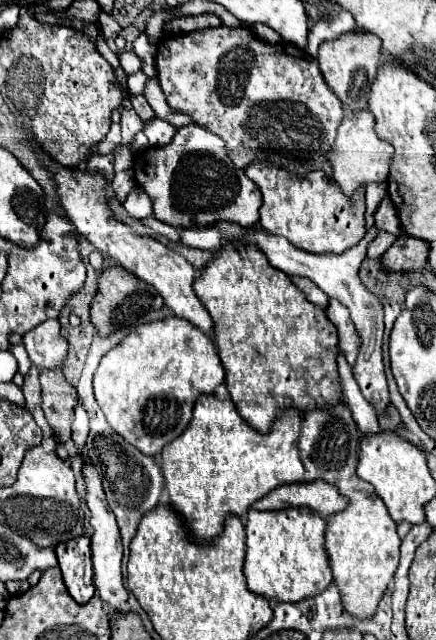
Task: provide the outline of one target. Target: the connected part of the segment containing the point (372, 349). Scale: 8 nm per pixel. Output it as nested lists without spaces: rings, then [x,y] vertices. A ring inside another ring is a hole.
[[[371,227],[367,231],[367,235],[353,247],[349,247],[347,251],[343,251],[341,255],[311,255],[307,251],[299,251],[297,247],[293,247],[287,239],[267,233],[267,231],[249,231],[237,237],[231,237],[233,243],[243,243],[243,245],[255,245],[263,251],[263,255],[267,257],[269,265],[283,271],[285,275],[297,275],[297,277],[307,277],[311,279],[321,291],[325,291],[329,297],[339,299],[349,311],[351,311],[351,319],[355,323],[355,329],[361,337],[361,349],[359,349],[359,357],[357,363],[353,365],[353,375],[361,387],[363,397],[375,405],[377,413],[383,413],[385,405],[389,403],[389,391],[387,391],[387,381],[385,381],[385,367],[383,367],[383,359],[381,359],[381,339],[383,339],[383,307],[381,301],[375,299],[375,295],[371,295],[357,277],[359,265],[365,259],[367,253],[367,243],[371,243],[371,239],[375,239],[377,231],[375,227]]]

